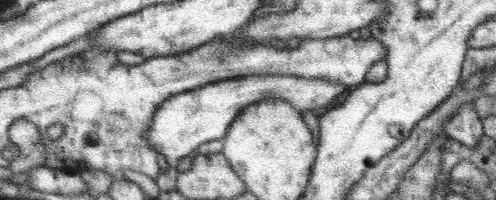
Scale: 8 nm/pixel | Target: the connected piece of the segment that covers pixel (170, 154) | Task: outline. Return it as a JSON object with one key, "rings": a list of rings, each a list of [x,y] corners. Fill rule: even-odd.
{"rings":[[[240,76],[222,80],[166,100],[157,113],[148,139],[154,149],[164,153],[172,166],[177,167],[180,160],[184,160],[184,156],[190,156],[194,150],[198,151],[202,144],[226,138],[234,122],[252,104],[269,99],[283,99],[292,102],[302,113],[304,111],[318,113],[319,109],[325,109],[327,104],[346,89],[344,84],[298,76]]]}

